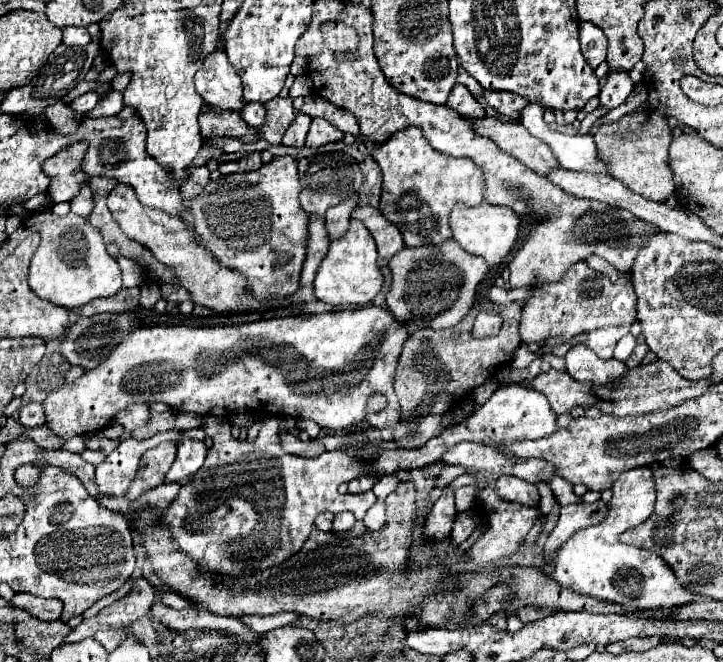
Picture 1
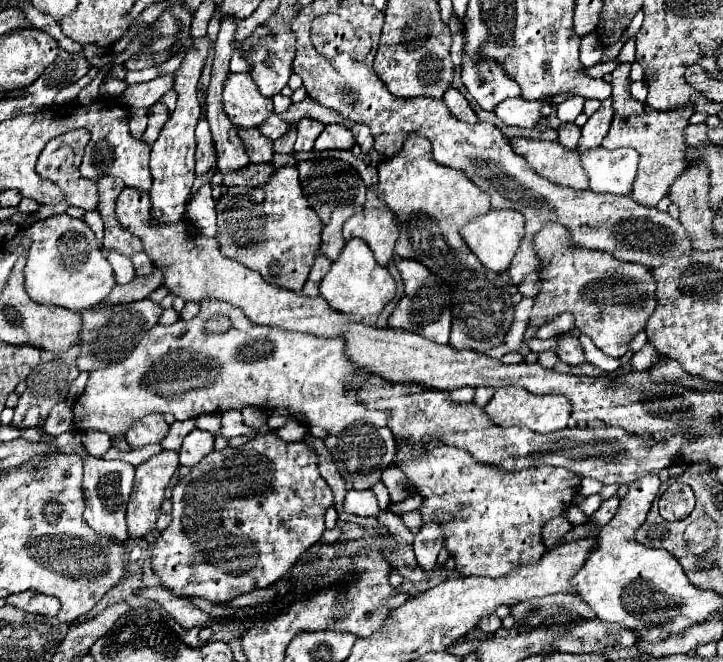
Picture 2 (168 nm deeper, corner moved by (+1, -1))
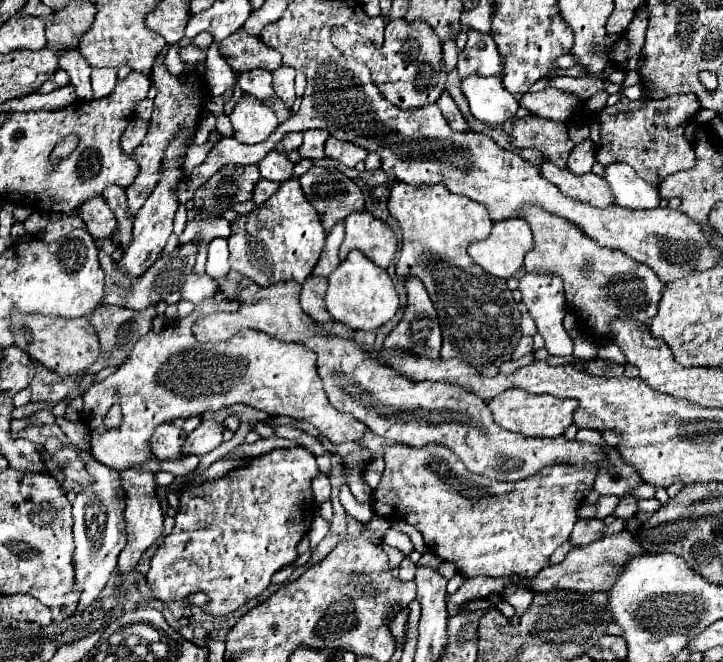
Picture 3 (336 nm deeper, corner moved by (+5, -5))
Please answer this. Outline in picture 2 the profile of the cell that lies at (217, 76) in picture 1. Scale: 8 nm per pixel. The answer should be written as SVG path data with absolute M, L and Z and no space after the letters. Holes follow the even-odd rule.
M229 74L223 108L239 128L259 128L273 114L273 100L263 96L249 74Z

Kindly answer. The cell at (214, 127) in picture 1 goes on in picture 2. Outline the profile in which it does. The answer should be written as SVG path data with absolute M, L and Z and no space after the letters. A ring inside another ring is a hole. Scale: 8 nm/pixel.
M239 130L245 150L253 164L271 164L273 162L273 140L265 138L261 130Z

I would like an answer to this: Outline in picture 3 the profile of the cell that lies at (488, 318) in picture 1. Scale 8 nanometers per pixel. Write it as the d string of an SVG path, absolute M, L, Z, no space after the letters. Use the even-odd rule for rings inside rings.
M391 182L387 208L403 232L397 276L419 278L433 298L443 330L441 358L459 358L477 368L511 360L521 340L521 312L517 310L517 302L505 280L489 276L467 254L469 242L483 240L491 232L493 220L485 206L461 194L453 194L441 184L409 186L405 182Z

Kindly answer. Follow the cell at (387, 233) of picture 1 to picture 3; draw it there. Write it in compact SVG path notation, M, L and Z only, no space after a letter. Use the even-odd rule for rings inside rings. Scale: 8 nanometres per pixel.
M353 212L345 218L345 240L341 244L341 260L351 252L361 250L373 264L387 268L397 250L393 228L369 212Z

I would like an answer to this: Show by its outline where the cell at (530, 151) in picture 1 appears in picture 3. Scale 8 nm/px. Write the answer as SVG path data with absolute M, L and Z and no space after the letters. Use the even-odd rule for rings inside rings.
M543 160L539 164L539 172L549 182L553 182L565 196L571 196L575 200L587 202L597 208L607 208L613 204L613 196L609 194L611 190L607 186L607 182L593 172L573 174L573 172L569 172L569 168L559 168L549 160Z

